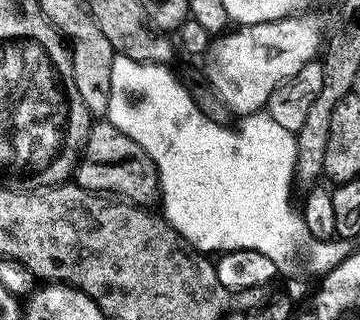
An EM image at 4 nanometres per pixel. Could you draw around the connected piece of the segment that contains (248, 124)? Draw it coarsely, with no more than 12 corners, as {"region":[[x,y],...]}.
{"region":[[114,57],[112,123],[201,253],[308,248],[296,137],[206,117],[171,66]]}

